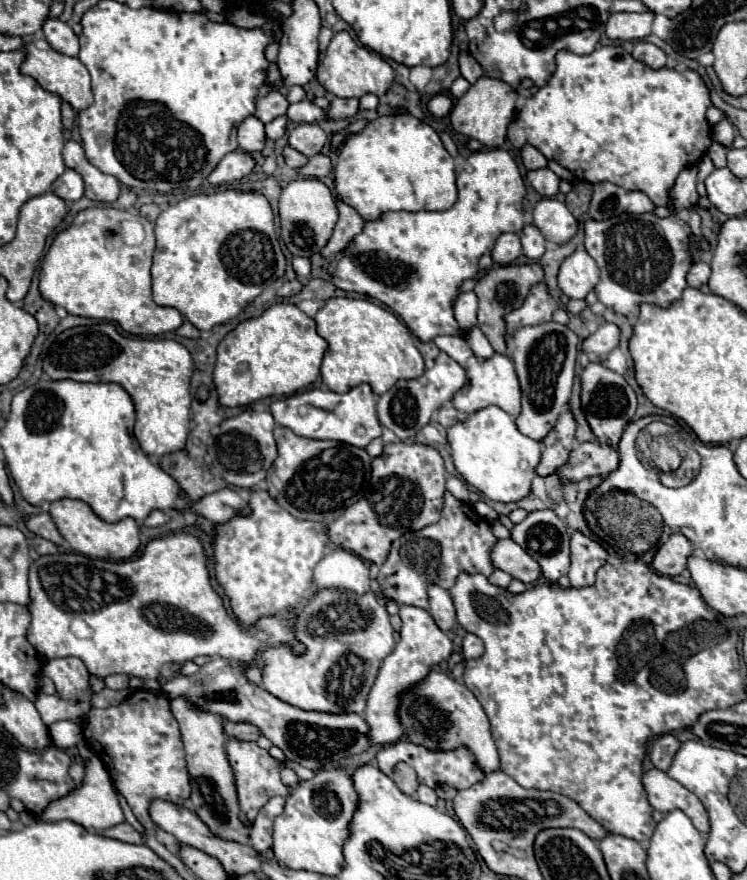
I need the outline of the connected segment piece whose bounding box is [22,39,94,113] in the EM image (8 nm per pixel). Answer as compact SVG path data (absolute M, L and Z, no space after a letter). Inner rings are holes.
M44 39L40 41L28 41L26 47L26 61L22 63L22 73L34 77L46 91L58 95L62 101L70 103L74 111L84 111L94 99L92 99L92 89L90 89L90 73L86 71L84 63L78 57L68 57L58 51L54 51Z

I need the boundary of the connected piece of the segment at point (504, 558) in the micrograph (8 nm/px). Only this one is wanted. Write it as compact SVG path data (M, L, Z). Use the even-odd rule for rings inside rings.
M502 539L492 547L492 563L496 569L502 569L510 573L514 579L520 579L522 583L534 583L542 577L542 569L538 563L518 547L512 539Z

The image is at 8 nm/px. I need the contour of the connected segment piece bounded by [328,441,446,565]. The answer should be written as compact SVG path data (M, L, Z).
M396 441L388 443L382 455L372 459L370 481L370 493L348 507L346 513L330 525L328 535L336 547L354 551L354 555L368 563L382 565L388 559L392 541L406 531L418 531L440 519L446 491L446 467L442 455L432 445Z

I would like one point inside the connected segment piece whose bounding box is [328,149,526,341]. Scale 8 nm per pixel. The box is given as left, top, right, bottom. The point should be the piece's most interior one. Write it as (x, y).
(413, 262)

